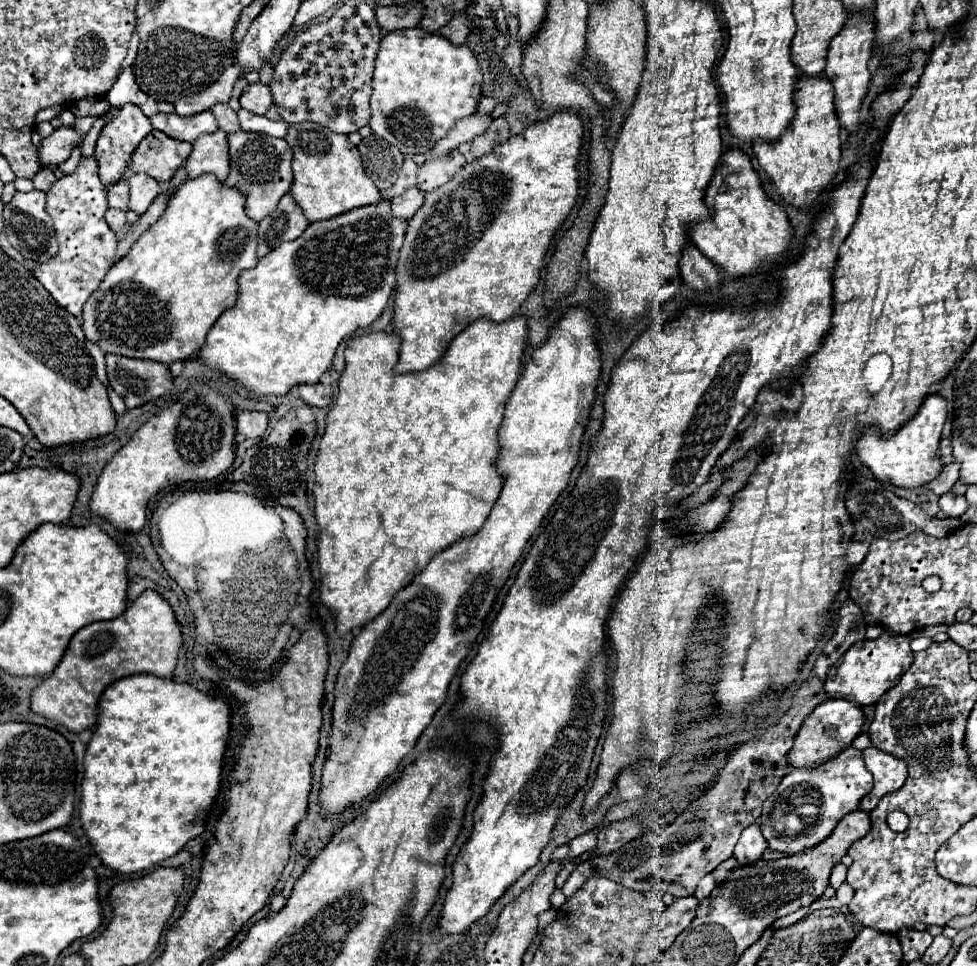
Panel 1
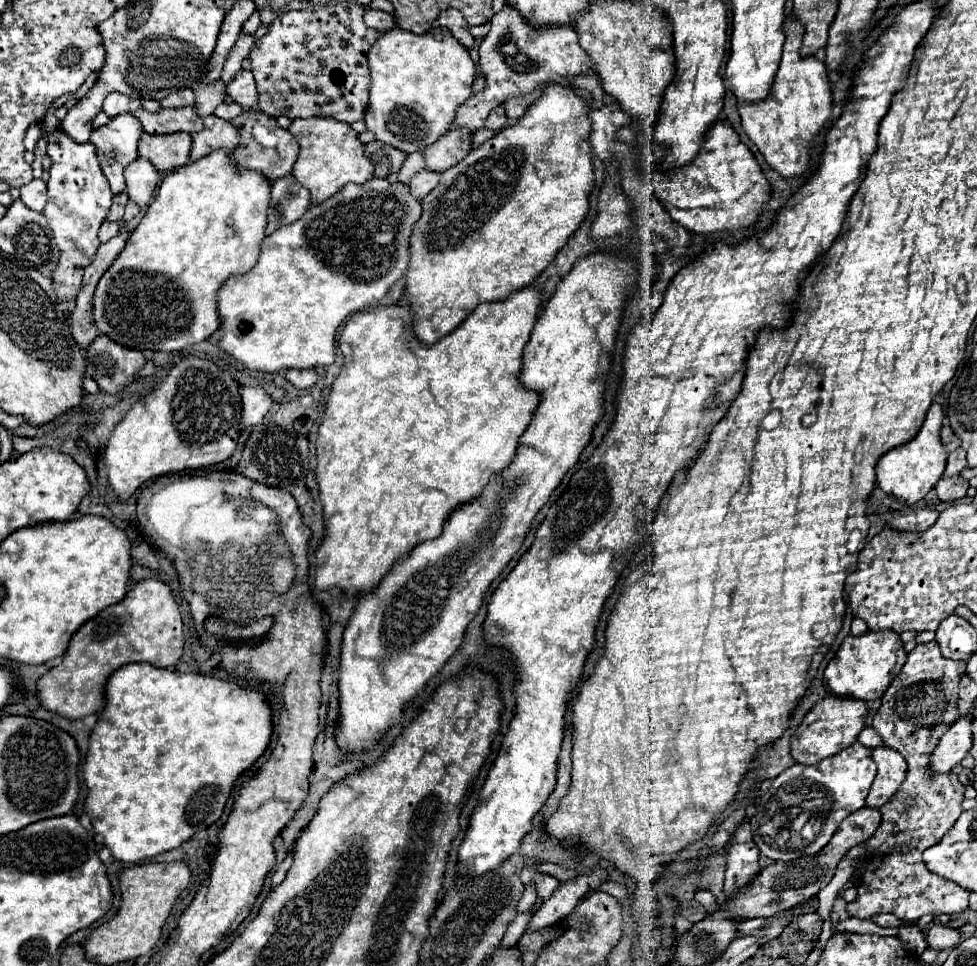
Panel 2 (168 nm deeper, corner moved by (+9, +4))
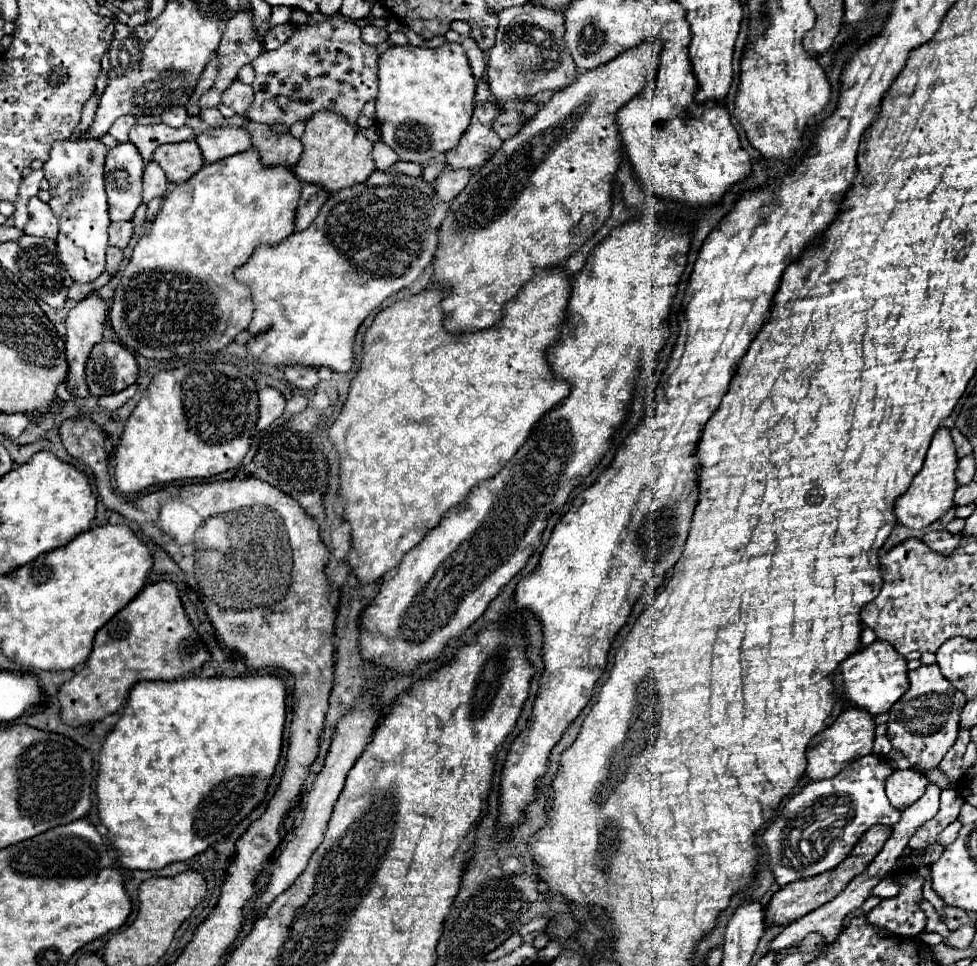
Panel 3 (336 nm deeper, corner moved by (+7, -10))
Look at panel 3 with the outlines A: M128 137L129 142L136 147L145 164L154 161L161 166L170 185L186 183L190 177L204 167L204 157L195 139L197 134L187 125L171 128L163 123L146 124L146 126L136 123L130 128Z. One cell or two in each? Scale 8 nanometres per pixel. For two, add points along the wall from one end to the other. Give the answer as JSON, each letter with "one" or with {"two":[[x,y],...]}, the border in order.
{"A":{"two":[[194,139],[160,145],[153,152],[153,160]]}}

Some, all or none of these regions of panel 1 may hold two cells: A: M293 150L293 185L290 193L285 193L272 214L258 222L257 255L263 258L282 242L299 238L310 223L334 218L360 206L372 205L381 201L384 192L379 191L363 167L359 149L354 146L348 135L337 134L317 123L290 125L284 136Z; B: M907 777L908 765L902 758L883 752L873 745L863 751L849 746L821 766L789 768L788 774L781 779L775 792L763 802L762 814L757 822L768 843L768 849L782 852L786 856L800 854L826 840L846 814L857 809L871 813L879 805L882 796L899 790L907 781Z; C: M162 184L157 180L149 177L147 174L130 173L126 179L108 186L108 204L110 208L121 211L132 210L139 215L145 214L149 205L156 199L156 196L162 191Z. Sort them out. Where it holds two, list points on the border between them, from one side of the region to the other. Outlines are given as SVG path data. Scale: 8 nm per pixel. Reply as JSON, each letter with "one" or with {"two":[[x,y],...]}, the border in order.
{"A":{"two":[[290,192],[293,200],[301,208],[309,223]]},"B":{"two":[[863,751],[864,764],[872,775],[873,784],[871,789],[858,803],[859,808]]},"C":{"two":[[127,179],[129,186],[127,205],[130,208]]}}

